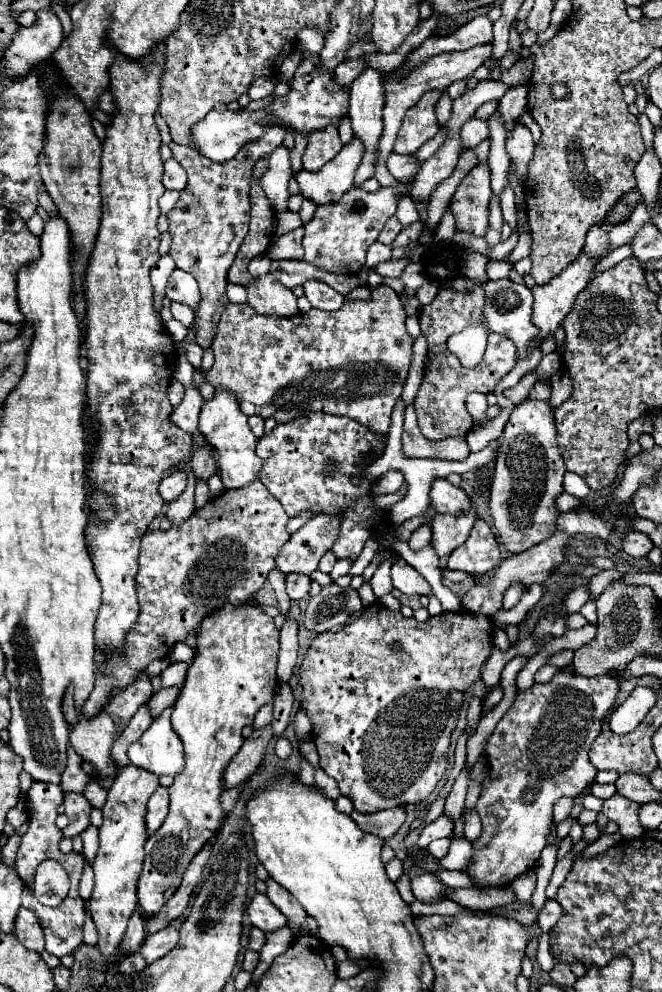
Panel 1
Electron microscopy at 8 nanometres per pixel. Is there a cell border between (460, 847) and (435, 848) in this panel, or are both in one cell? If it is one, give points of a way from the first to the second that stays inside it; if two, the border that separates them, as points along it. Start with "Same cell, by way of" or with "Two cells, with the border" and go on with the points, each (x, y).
Two cells, with the border (439, 860), (442, 859), (442, 857), (446, 856), (446, 853), (450, 848), (450, 838)

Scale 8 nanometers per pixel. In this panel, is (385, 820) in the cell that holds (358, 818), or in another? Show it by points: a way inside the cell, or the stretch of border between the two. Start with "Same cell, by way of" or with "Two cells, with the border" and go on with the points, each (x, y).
Same cell, by way of (371, 820)

